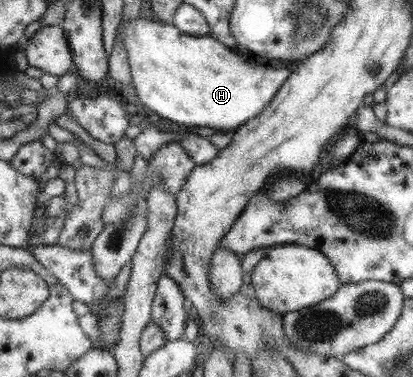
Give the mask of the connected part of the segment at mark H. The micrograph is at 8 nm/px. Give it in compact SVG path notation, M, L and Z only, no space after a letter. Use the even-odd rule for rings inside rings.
M155 16L152 19L146 19L146 17L138 17L136 21L128 23L122 31L119 31L122 34L123 46L128 50L128 57L131 67L131 72L133 73L133 87L141 100L141 103L155 112L157 115L169 119L174 123L181 123L187 125L196 125L196 126L206 126L212 127L221 133L222 130L234 129L235 131L245 125L249 119L257 118L258 115L268 108L269 105L273 102L273 99L277 97L277 93L280 91L281 87L286 83L286 80L291 76L291 74L296 69L298 65L296 61L285 61L285 68L271 68L267 64L256 64L248 56L242 56L236 49L228 47L226 44L217 41L213 36L192 36L187 35L185 32L178 30L178 27L175 27L173 24L162 23L158 21Z

